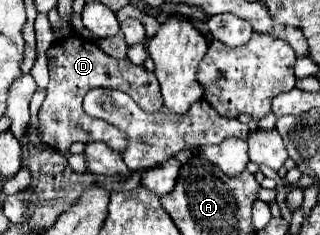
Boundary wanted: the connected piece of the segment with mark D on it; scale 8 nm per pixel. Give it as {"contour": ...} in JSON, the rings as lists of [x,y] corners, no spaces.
{"contour":[[[73,33],[69,37],[55,41],[47,49],[47,61],[49,61],[51,81],[47,85],[47,97],[39,109],[37,129],[41,133],[43,143],[61,151],[61,153],[67,153],[71,143],[75,143],[75,141],[81,141],[81,143],[103,141],[119,153],[125,151],[127,137],[123,135],[123,131],[119,131],[117,127],[113,127],[101,119],[87,117],[87,113],[83,111],[83,97],[93,87],[121,89],[143,111],[159,111],[163,107],[161,89],[159,89],[155,73],[147,73],[141,65],[133,65],[127,59],[119,61],[119,59],[105,55],[93,41],[81,37],[79,33]]]}

